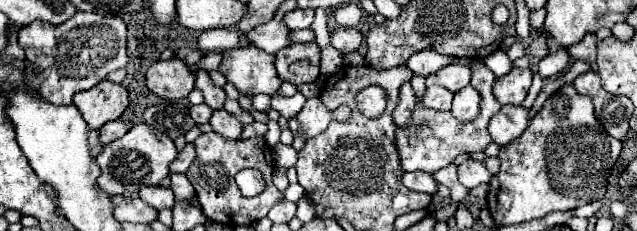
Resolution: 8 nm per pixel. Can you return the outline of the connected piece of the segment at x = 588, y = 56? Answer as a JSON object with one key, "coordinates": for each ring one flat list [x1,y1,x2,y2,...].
{"coordinates":[[588,34,584,36,578,44,570,46,568,48,568,54,574,58,574,60,584,60,584,62,594,62,596,60,596,36,594,34]]}

